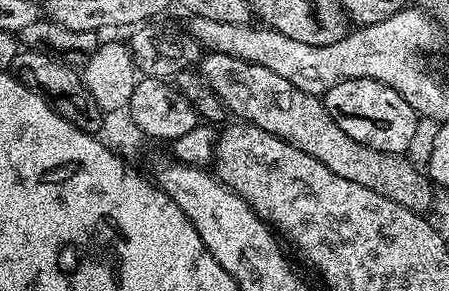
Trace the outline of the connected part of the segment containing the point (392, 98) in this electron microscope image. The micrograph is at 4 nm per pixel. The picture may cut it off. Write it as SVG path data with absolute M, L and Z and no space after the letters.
M368 78L347 79L332 86L322 99L327 112L350 138L379 152L396 155L407 153L418 132L420 117L396 90L385 83Z

